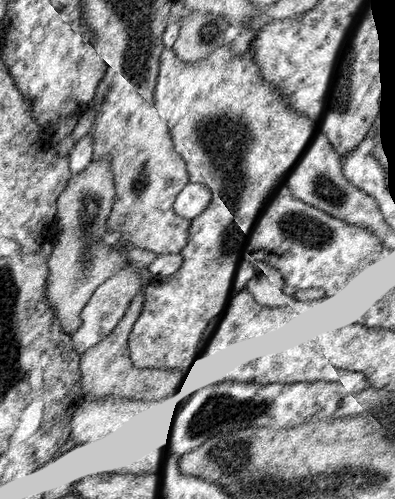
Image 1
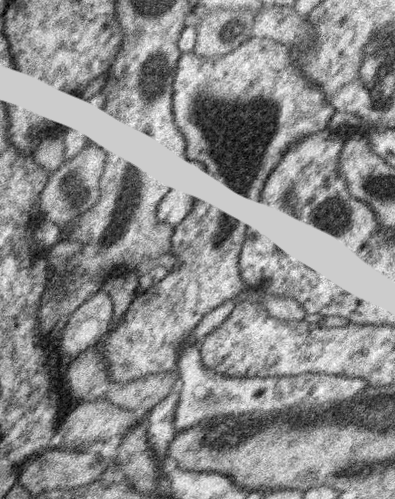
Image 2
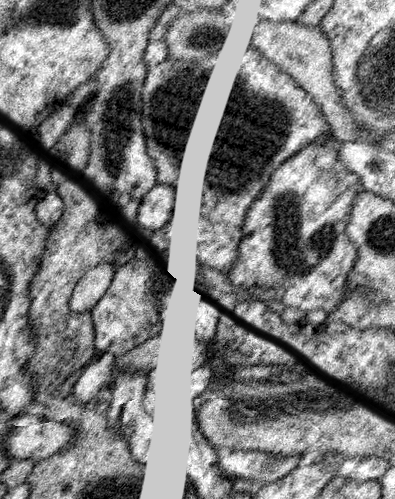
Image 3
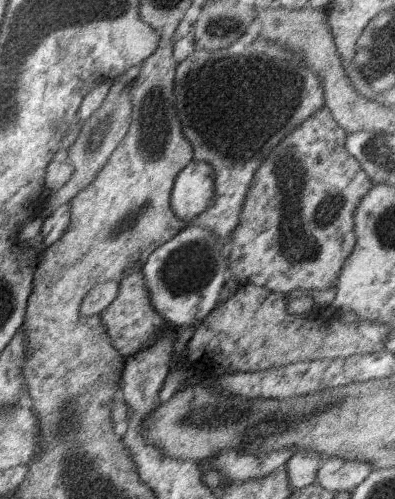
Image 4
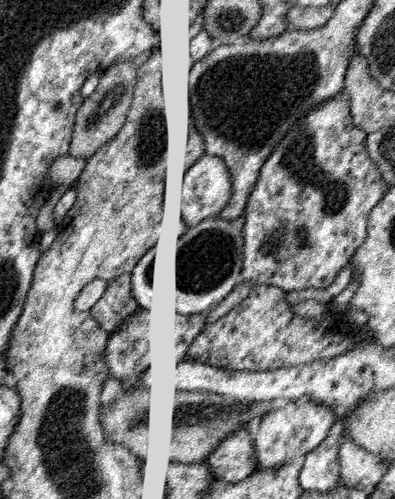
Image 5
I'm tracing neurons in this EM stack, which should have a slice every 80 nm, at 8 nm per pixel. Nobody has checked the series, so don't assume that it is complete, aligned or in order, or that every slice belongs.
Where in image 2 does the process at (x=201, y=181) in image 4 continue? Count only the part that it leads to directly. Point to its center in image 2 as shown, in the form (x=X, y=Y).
(x=179, y=201)

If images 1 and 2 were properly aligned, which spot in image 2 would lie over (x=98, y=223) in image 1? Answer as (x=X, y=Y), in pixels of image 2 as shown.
(x=80, y=228)

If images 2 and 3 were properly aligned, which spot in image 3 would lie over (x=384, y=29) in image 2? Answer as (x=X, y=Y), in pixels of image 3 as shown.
(x=384, y=52)

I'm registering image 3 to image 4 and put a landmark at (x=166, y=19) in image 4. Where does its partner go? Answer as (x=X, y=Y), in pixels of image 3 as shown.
(x=136, y=22)

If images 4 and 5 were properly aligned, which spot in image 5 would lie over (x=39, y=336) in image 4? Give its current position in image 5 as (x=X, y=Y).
(x=37, y=336)

